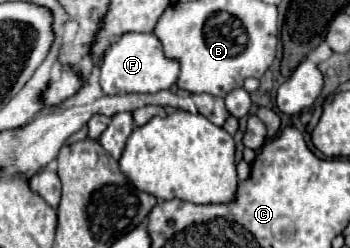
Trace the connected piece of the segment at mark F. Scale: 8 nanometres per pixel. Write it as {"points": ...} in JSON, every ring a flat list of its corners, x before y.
{"points":[[123,34,117,42,111,44,109,52,103,54,99,66,99,84,105,94,145,94,145,92,159,92,167,90,177,82,179,64,175,60,167,60,163,56,161,42,155,34]]}

